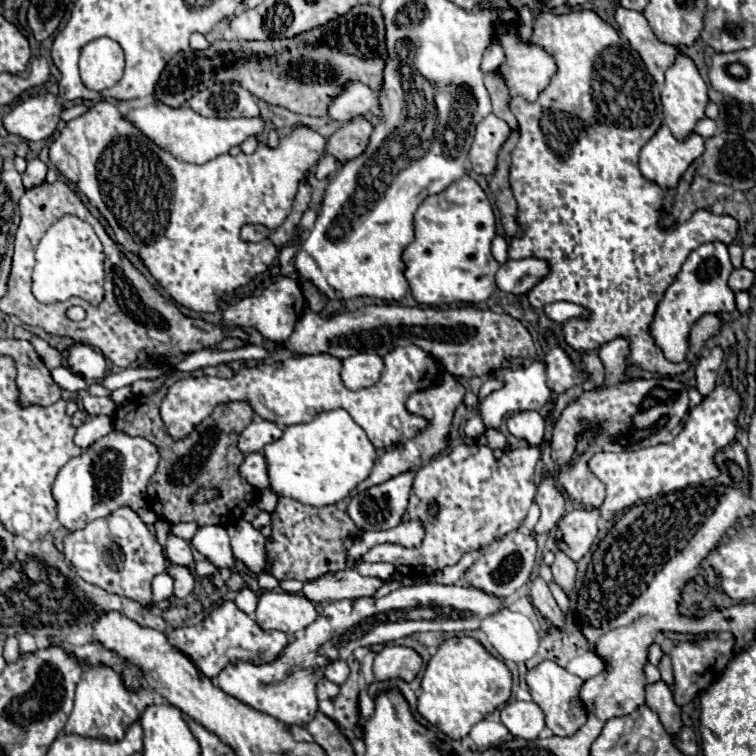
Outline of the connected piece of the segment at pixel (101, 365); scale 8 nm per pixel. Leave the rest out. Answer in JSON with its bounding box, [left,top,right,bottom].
[68,345,108,381]

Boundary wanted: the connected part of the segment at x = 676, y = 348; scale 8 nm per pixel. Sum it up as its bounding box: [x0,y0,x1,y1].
[650,241,736,363]

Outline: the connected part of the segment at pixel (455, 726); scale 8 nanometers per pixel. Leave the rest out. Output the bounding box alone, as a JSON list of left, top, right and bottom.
[418,637,512,739]

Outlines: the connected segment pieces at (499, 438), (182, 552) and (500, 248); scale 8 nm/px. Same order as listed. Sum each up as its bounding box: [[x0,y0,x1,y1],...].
[[486,429,506,449],[168,535,194,567],[492,235,508,263]]

